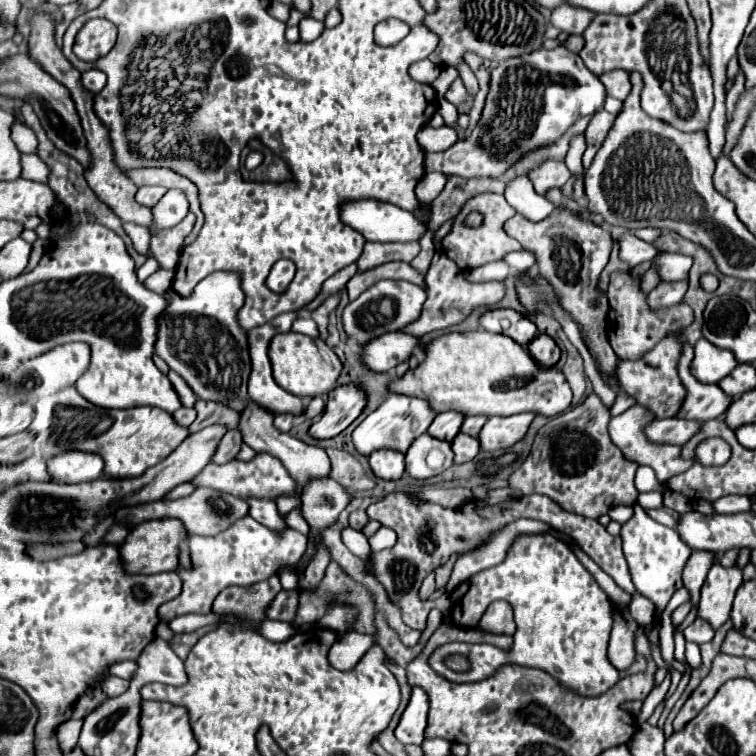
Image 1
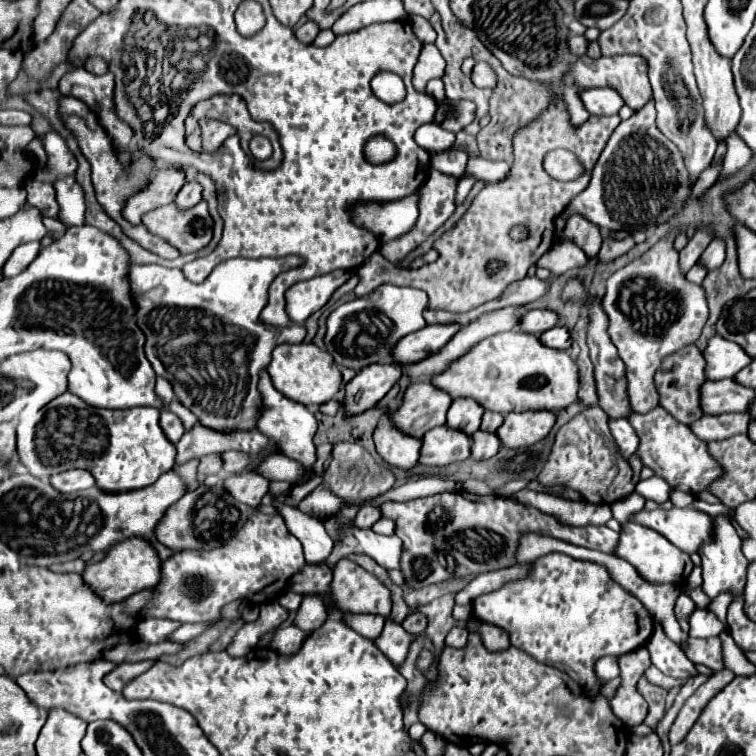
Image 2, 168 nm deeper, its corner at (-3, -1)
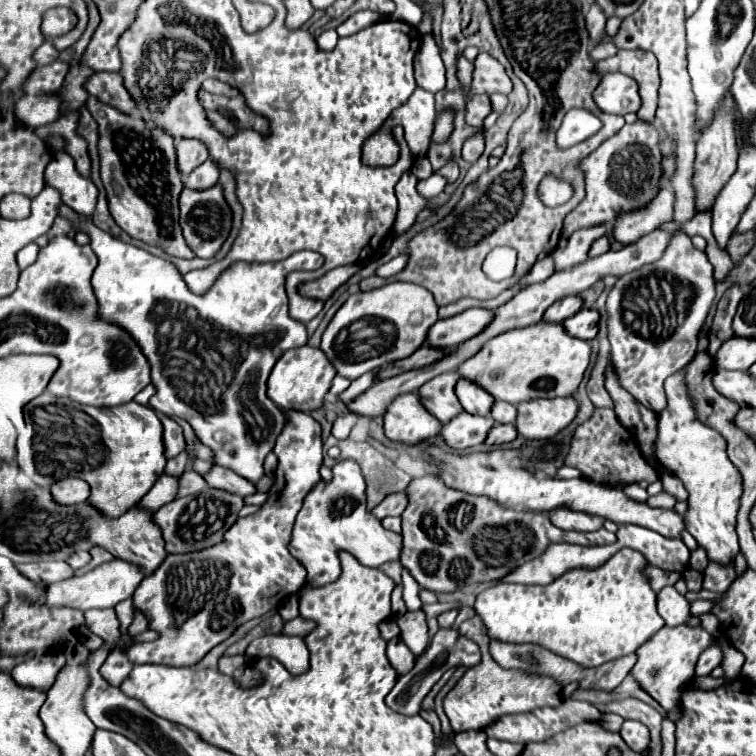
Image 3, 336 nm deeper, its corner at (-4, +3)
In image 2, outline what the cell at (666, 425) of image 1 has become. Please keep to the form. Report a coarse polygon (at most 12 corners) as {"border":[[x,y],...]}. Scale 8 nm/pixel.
{"border":[[751,413],[707,415],[691,429],[703,441],[747,433]]}

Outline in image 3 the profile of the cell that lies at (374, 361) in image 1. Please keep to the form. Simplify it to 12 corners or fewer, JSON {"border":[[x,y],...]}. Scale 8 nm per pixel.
{"border":[[468,309],[438,319],[426,343],[452,349],[478,335],[494,311]]}

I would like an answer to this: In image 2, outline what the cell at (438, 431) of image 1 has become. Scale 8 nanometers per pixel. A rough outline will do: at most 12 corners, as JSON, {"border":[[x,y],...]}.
{"border":[[469,397],[453,399],[447,411],[449,427],[475,433],[483,407]]}

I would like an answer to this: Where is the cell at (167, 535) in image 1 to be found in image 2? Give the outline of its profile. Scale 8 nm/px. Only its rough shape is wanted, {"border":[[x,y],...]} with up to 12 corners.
{"border":[[143,539],[109,549],[81,573],[105,603],[155,587],[161,561]]}

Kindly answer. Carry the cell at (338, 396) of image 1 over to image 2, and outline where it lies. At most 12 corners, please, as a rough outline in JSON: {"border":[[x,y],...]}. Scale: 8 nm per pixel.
{"border":[[401,363],[363,367],[345,385],[345,413],[371,409],[401,379]]}

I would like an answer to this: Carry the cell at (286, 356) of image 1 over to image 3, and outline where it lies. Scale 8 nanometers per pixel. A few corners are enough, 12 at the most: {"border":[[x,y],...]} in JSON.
{"border":[[310,345],[288,349],[268,379],[280,409],[322,407],[336,369]]}

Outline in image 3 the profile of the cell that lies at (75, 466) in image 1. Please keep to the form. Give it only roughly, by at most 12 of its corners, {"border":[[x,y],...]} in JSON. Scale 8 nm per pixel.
{"border":[[66,475],[54,481],[58,503],[80,503],[90,495],[84,479]]}

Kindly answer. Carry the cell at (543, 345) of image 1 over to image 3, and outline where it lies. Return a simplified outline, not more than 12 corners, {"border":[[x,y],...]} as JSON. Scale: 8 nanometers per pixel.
{"border":[[580,309],[562,325],[572,337],[590,341],[598,313]]}

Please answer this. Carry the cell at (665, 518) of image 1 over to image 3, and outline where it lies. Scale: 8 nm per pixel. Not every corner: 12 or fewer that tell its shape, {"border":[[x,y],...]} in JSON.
{"border":[[668,493],[648,497],[650,507],[672,509],[676,499]]}

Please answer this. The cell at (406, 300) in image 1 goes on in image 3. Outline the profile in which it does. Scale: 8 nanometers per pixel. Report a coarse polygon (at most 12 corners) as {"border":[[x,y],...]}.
{"border":[[414,283],[356,293],[320,349],[338,375],[408,357],[438,321]]}

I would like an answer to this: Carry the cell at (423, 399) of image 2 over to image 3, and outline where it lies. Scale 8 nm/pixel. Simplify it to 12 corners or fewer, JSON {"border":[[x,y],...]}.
{"border":[[458,373],[418,389],[420,403],[442,425],[462,411],[454,395]]}

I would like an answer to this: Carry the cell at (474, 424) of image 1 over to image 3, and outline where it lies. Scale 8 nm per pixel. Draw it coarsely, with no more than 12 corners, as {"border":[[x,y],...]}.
{"border":[[496,401],[490,415],[496,423],[514,423],[516,407]]}

